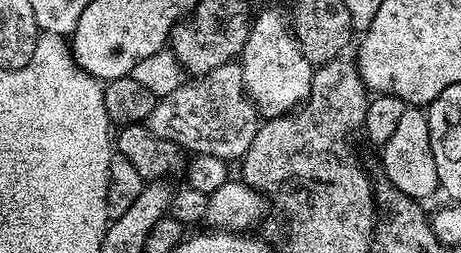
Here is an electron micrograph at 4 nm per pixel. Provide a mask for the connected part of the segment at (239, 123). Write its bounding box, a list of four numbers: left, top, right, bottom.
[146,64,262,163]

